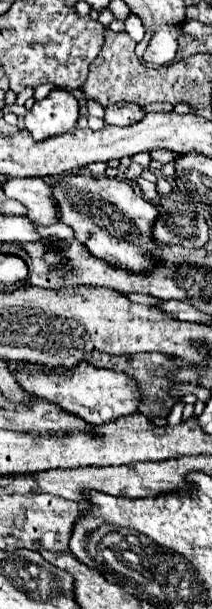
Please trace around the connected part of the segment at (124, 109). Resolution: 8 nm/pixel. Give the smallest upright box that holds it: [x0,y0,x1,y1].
[104,101,146,127]

